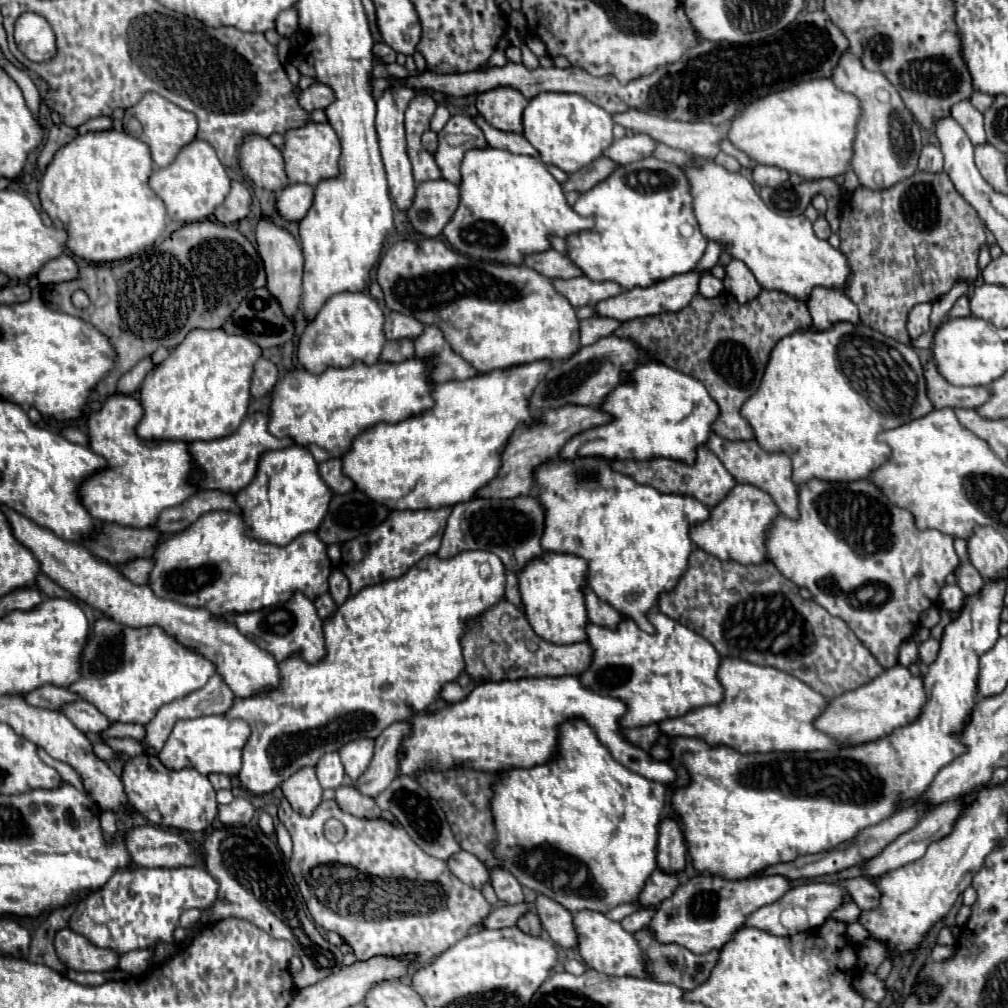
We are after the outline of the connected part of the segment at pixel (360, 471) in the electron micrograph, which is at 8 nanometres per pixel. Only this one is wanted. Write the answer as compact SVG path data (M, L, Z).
M540 360L504 370L492 370L462 382L452 380L438 384L432 392L436 402L434 408L398 424L376 424L374 428L362 432L354 440L352 450L342 456L344 474L354 480L358 490L368 494L372 500L388 506L390 510L438 510L444 506L452 508L460 502L474 500L476 492L488 486L498 474L502 452L512 432L520 424L534 424L534 414L530 412L530 396L550 368L552 364L548 360Z

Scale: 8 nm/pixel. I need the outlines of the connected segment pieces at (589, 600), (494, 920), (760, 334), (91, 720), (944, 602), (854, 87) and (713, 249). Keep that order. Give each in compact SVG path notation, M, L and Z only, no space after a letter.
M586 588L584 594L586 594L586 610L588 610L590 622L612 630L618 628L618 624L624 620L622 614L616 612L608 602L602 602L590 588Z
M514 904L514 906L498 906L494 908L486 918L484 918L484 928L506 928L506 926L514 926L516 920L528 912L528 910L534 910L532 904Z
M762 290L762 294L758 298L746 302L746 304L738 304L730 292L722 292L720 296L716 296L712 300L704 298L702 294L696 294L694 300L680 312L662 312L662 314L630 320L630 322L624 322L614 334L620 338L634 340L640 348L650 350L658 362L662 362L674 370L684 370L686 374L700 380L706 386L708 394L720 406L720 418L712 426L718 436L722 436L726 440L754 440L752 426L740 414L742 404L758 390L766 364L770 360L770 352L776 346L776 342L796 330L812 330L812 328L814 328L812 316L804 302L800 304L798 300L790 298L784 292Z
M78 700L76 704L66 704L62 712L72 720L72 724L82 732L102 732L110 728L110 720L90 702Z
M946 584L940 592L938 606L944 608L946 612L960 612L962 606L964 606L964 600L966 600L966 594L960 590L960 586Z
M852 52L842 54L840 66L832 74L832 82L840 90L858 96L862 102L862 118L858 122L852 158L852 170L858 176L860 186L872 190L892 188L892 184L900 184L900 180L912 176L912 172L918 170L916 166L922 148L920 126L904 106L896 88L892 88L892 84L880 72L866 70Z
M709 242L704 256L698 262L695 270L700 273L710 271L718 262L723 248L716 242Z

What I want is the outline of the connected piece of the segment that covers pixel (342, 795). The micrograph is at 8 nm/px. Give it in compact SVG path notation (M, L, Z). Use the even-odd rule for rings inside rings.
M340 786L336 790L338 806L358 818L380 818L380 808L376 806L374 798L360 794L356 786Z

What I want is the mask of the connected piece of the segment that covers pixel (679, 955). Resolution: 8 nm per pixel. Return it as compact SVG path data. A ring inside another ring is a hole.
M642 928L638 932L634 932L636 942L640 944L640 948L644 948L644 952L648 952L648 960L652 960L652 976L648 976L650 980L656 982L666 982L666 984L676 984L682 990L692 990L700 984L704 984L704 980L708 980L708 974L712 972L712 964L718 960L718 952L708 952L708 954L694 954L684 946L678 944L660 944L654 936L652 930Z

